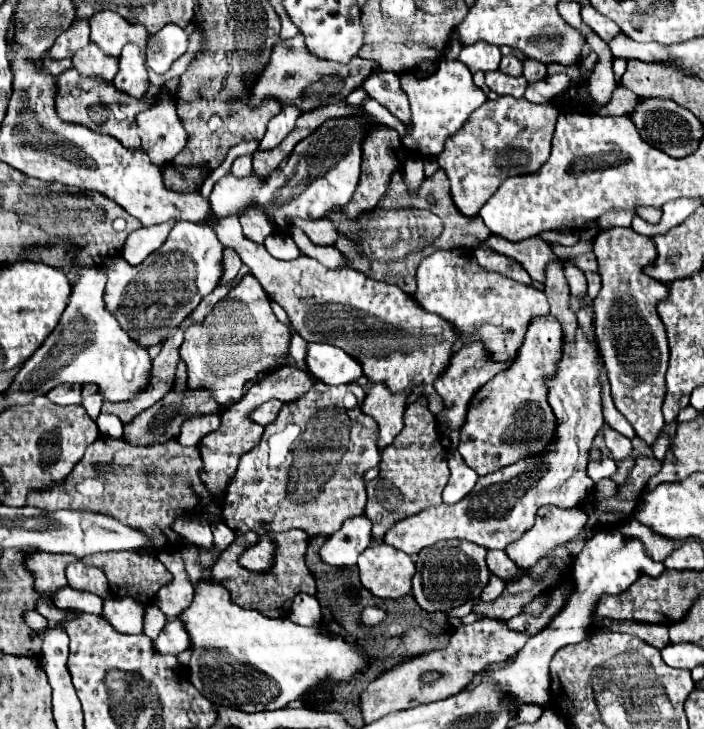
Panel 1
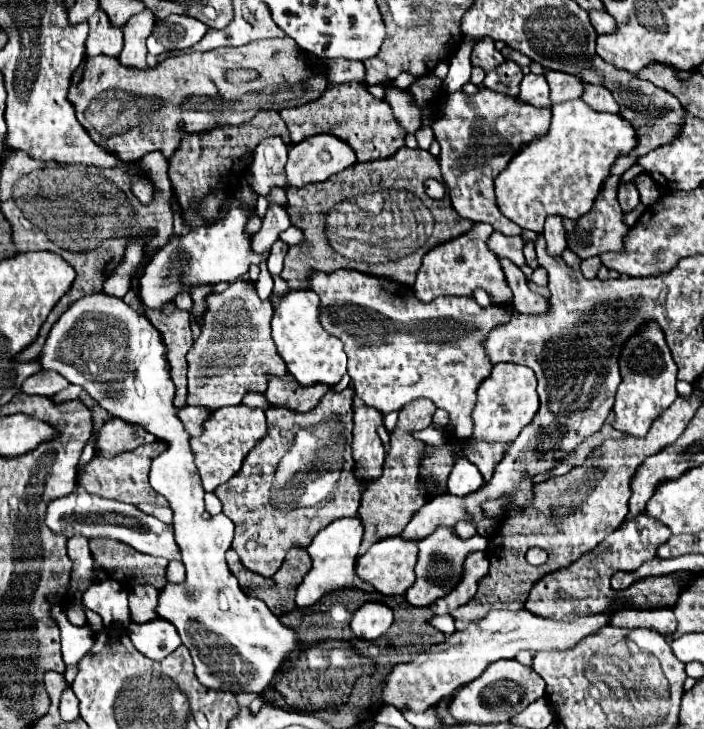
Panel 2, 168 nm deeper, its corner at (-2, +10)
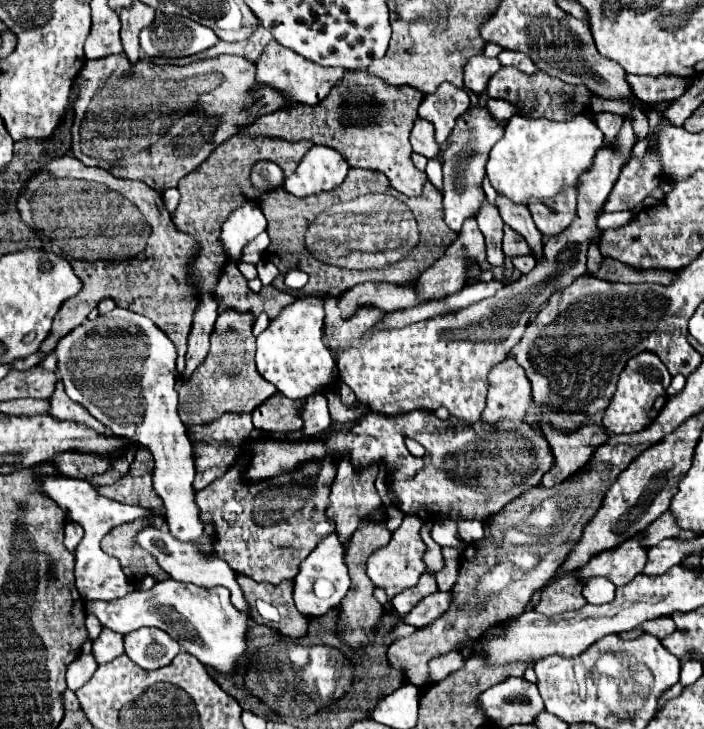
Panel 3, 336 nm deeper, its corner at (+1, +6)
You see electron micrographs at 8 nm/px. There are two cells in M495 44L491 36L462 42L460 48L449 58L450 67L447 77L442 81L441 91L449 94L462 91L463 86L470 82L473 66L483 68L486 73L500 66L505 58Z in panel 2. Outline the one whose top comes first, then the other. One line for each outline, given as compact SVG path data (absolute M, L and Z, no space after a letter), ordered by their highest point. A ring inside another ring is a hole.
M491 36L478 37L471 52L471 66L483 68L486 73L500 66L505 58L496 49L495 44L496 42Z
M477 39L470 40L470 42L462 42L460 48L449 58L450 67L447 77L442 81L442 92L453 94L454 92L462 91L463 86L470 82L472 66L471 66L471 52L474 47L474 42Z

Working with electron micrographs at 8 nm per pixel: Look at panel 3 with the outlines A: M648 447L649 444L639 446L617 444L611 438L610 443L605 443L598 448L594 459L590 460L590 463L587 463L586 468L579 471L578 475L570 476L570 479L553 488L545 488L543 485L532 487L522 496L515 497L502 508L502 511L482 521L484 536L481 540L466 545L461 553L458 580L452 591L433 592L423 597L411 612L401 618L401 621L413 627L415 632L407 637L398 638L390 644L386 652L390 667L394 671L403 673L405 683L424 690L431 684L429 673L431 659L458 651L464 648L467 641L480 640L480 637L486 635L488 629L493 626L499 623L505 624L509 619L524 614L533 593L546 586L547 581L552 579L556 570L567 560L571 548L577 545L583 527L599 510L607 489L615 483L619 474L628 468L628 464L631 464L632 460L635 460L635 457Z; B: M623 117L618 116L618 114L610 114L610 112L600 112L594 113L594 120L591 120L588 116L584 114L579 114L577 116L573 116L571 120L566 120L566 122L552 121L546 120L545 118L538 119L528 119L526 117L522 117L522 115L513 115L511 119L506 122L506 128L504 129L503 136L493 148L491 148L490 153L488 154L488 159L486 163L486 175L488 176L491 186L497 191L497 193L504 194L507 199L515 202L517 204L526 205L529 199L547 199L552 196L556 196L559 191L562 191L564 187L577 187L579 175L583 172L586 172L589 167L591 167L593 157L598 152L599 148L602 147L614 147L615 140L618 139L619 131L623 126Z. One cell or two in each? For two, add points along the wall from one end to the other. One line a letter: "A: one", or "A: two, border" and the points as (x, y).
A: two, border (450, 591), (450, 599), (446, 609), (427, 625), (415, 629)
B: two, border (594, 120), (602, 133), (603, 146)

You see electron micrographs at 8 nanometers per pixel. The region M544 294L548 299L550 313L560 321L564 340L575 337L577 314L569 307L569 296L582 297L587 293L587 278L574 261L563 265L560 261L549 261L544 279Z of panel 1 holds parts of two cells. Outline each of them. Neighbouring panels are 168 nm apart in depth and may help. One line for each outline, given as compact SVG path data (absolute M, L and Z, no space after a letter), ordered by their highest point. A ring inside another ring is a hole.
M569 260L563 265L563 272L572 295L582 297L587 293L586 275L578 266L575 266L574 261Z
M560 261L548 262L543 284L543 292L548 299L550 313L556 316L557 321L560 321L564 340L573 339L578 325L577 314L569 307L571 292Z

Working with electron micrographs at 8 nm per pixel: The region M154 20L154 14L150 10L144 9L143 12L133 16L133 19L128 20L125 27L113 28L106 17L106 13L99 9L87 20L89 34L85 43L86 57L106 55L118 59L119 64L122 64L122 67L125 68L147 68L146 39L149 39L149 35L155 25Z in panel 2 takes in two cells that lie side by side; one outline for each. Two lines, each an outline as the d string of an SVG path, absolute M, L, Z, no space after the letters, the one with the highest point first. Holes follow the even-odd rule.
M101 9L87 20L87 24L86 57L106 55L117 59L123 50L122 29L111 27L106 13Z
M144 9L138 15L133 16L133 19L128 20L123 31L123 50L118 56L119 64L125 68L147 68L147 46L146 39L155 25L154 14Z

